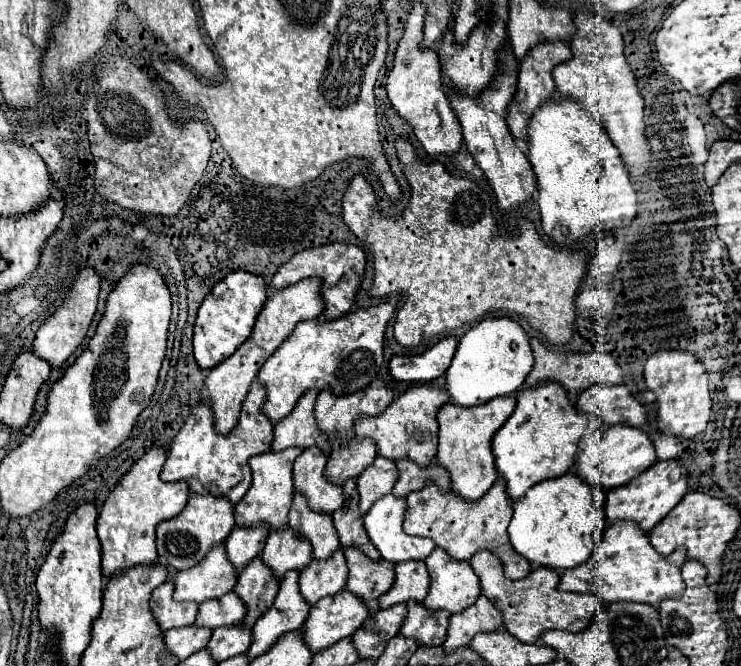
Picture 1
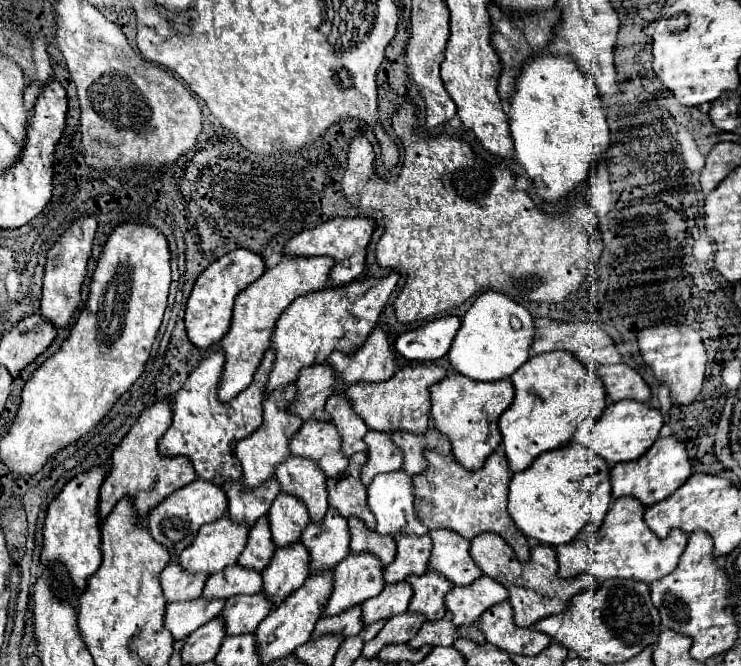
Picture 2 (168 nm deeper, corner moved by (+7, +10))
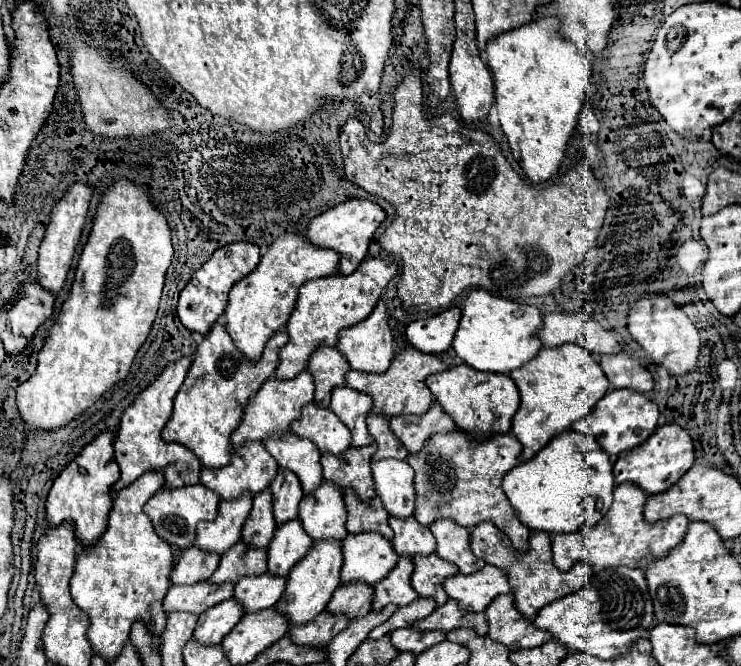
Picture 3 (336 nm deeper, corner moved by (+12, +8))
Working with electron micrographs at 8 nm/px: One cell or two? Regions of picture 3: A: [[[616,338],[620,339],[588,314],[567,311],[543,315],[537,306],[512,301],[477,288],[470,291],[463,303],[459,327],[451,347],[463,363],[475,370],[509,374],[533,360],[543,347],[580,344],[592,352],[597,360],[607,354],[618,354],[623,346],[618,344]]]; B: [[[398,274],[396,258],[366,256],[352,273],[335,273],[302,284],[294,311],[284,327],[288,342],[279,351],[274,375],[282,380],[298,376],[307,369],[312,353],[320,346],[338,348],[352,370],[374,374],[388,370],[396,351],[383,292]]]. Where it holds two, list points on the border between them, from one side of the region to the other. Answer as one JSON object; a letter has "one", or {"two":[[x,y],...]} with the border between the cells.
{"A":{"two":[[543,315],[543,325],[538,333],[543,346]]},"B":{"two":[[382,297],[375,303],[364,319],[344,327],[338,333],[335,347]]}}

